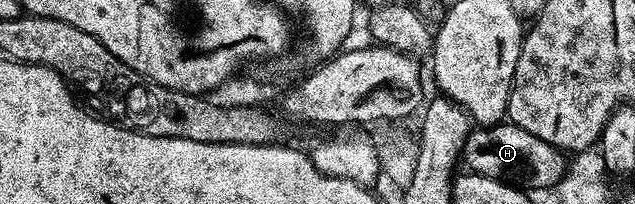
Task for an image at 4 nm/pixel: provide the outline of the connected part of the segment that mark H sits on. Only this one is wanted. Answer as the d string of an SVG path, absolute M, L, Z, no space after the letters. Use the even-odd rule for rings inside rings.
M500 122L490 126L476 127L467 136L463 146L462 163L478 176L488 176L494 180L514 182L519 186L551 188L563 178L567 171L568 157L549 142L521 130L521 126L510 122Z

